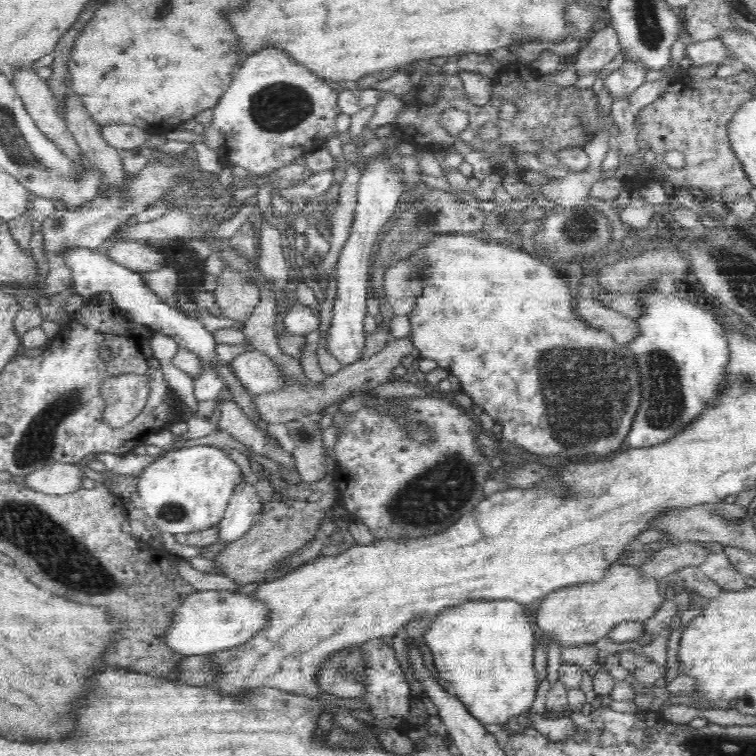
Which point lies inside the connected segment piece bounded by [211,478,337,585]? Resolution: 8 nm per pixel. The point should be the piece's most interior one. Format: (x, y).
(292, 518)

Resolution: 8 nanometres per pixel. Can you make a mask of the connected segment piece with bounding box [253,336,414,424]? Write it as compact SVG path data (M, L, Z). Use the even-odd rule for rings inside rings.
M409 336L392 338L382 352L378 352L378 354L374 354L370 358L362 358L352 364L345 365L336 374L328 375L320 383L298 383L294 379L288 379L288 382L277 391L253 395L256 412L263 422L280 424L280 422L285 423L289 420L300 419L313 412L321 412L328 406L336 403L344 394L352 392L352 390L373 392L380 384L390 379L393 368L396 368L402 358L408 356L413 349L414 346Z

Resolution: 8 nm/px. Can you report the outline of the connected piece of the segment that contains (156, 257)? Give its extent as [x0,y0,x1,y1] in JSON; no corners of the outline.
[109,239,166,272]

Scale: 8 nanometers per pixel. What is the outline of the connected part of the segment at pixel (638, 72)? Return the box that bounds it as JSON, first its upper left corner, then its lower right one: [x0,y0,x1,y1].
[603,62,649,100]

